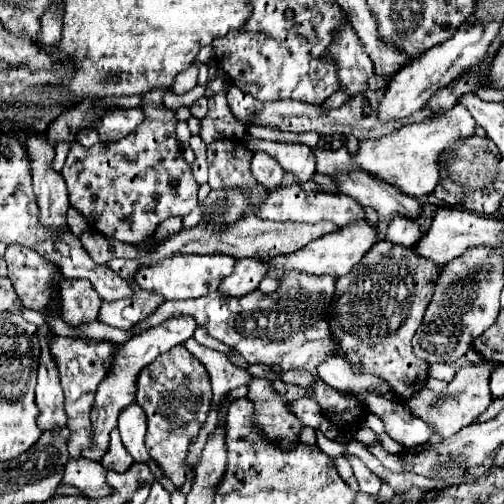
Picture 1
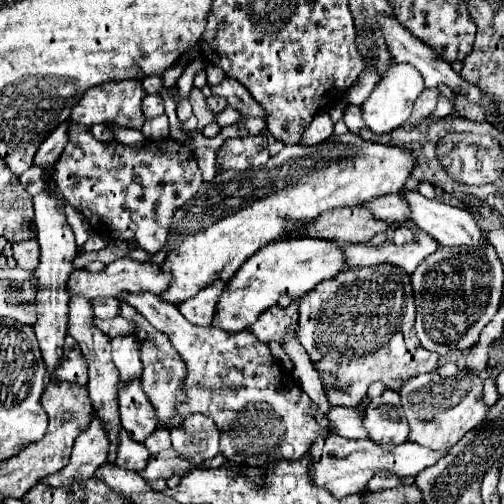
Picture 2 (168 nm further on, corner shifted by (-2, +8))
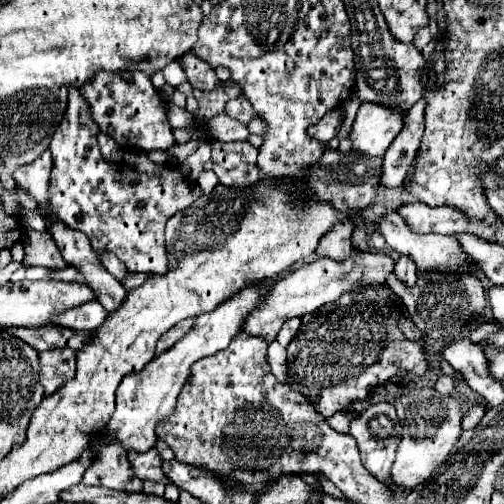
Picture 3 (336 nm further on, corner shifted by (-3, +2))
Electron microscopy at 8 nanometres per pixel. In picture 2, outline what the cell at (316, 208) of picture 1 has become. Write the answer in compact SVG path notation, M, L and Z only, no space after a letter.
M401 194L379 196L377 200L369 200L369 204L361 204L361 208L369 208L377 220L385 220L387 224L409 224L409 210Z

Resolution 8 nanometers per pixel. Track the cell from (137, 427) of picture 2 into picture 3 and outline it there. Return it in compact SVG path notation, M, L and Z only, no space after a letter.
M262 284L246 286L242 292L234 294L234 298L230 298L222 306L218 306L218 310L198 316L194 326L190 328L190 332L182 340L178 340L170 350L156 356L140 372L126 374L126 378L122 378L122 382L116 390L116 410L114 410L110 422L106 422L106 426L102 430L98 430L98 434L94 436L94 442L90 442L90 446L88 446L88 450L92 452L92 458L96 460L100 448L104 444L112 444L112 442L118 442L118 444L122 444L122 448L134 450L134 452L150 450L158 440L156 432L154 432L158 422L168 418L174 412L176 398L190 376L190 366L196 360L200 360L204 356L212 356L218 350L226 348L230 344L230 340L242 330L244 320L248 318L250 310L258 304L260 296L266 290L268 288L264 288Z

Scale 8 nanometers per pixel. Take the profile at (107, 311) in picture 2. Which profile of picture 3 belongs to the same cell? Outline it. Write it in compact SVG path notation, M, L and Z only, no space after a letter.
M84 302L74 310L66 310L66 314L58 314L52 324L70 328L70 330L94 330L106 320L106 310L100 302Z

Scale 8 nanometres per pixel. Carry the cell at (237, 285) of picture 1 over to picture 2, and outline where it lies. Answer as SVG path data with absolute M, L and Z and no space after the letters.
M209 284L209 288L205 288L205 292L199 292L197 296L185 300L179 310L181 314L197 326L210 326L212 323L215 304L221 298L221 292L225 290L227 284Z

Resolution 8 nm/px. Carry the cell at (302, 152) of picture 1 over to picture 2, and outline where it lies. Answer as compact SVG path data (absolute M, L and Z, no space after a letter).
M321 110L321 112L317 112L317 116L309 124L309 128L303 132L303 136L299 140L299 146L319 146L331 134L333 134L333 122L331 122L329 114L325 110Z

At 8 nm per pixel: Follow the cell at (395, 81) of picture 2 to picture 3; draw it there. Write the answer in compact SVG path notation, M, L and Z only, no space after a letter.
M364 102L352 124L350 140L352 150L366 156L384 156L390 142L402 130L402 114L398 110L384 108L380 104Z

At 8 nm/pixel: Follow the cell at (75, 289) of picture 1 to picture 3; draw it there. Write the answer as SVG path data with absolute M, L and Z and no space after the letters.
M110 444L100 450L100 458L82 476L86 486L104 486L124 492L142 492L142 480L130 470L126 450L120 444Z

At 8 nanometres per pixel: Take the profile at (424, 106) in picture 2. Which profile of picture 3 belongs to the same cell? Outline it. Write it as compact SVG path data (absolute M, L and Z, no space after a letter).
M418 100L412 110L406 116L406 124L402 132L394 138L390 144L390 150L386 150L382 158L382 174L380 174L380 186L382 188L398 188L404 184L406 172L410 164L416 158L422 132L424 132L424 100Z

